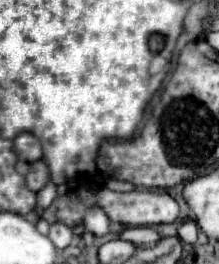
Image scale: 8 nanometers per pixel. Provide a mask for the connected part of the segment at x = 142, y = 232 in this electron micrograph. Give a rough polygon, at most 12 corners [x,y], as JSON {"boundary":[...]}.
{"boundary":[[124,227],[118,238],[136,244],[161,239],[153,227]]}

